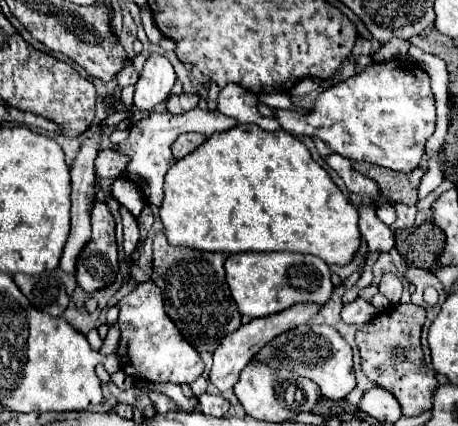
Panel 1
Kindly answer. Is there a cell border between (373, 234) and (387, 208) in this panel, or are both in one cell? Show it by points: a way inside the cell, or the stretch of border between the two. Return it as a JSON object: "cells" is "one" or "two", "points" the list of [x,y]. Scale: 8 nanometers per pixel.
{"cells":"two","points":[[378,208],[376,212],[377,217],[379,217],[379,219],[381,219],[381,221],[383,221],[386,225],[391,226]]}

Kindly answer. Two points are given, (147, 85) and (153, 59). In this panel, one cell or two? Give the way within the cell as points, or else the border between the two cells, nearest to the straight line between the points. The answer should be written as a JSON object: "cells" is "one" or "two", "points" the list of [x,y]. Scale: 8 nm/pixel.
{"cells":"one","points":[[159,63]]}

